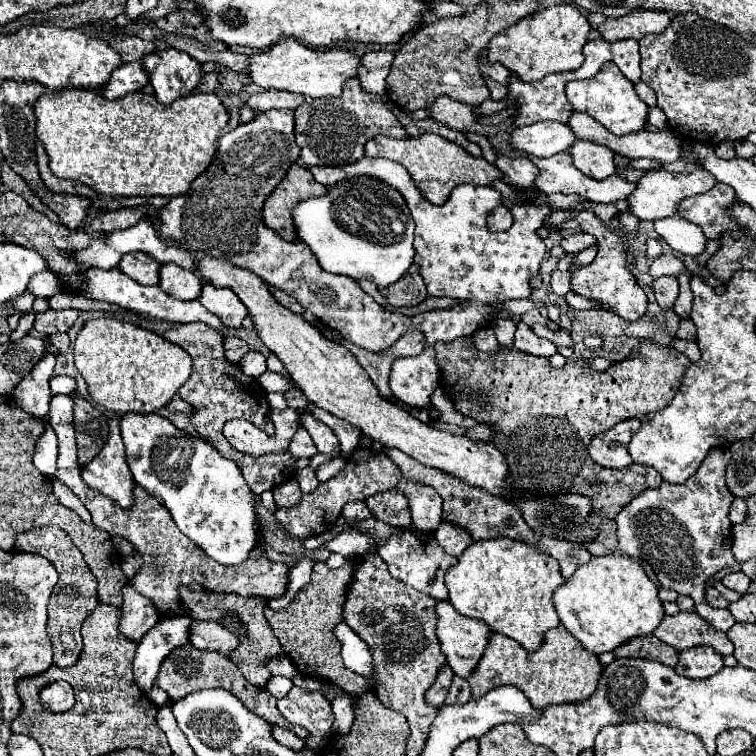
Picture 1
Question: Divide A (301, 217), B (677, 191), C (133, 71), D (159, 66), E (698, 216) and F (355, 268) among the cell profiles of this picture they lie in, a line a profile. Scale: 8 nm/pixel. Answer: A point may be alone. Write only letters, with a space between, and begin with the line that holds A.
A F
B
C
D
E

